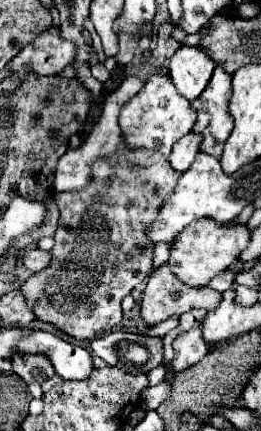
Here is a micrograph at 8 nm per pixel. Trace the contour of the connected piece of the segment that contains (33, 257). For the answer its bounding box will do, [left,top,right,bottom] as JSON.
[23,247,49,271]

